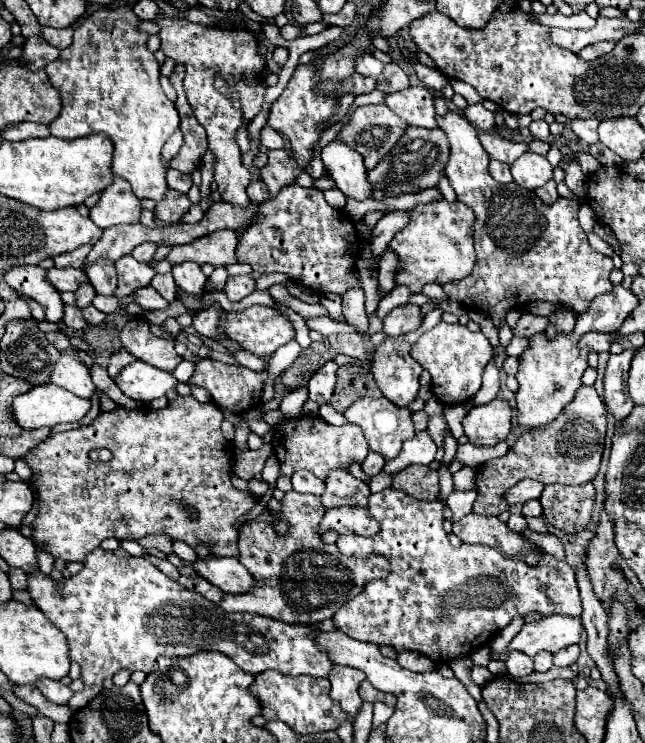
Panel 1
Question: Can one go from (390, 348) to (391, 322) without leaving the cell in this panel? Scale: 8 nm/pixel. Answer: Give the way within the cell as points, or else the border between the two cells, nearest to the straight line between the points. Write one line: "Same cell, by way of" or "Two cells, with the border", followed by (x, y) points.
Two cells, with the border (388, 337), (398, 338), (398, 336), (403, 336), (404, 334), (408, 334), (408, 332), (418, 330), (424, 321), (424, 316)

